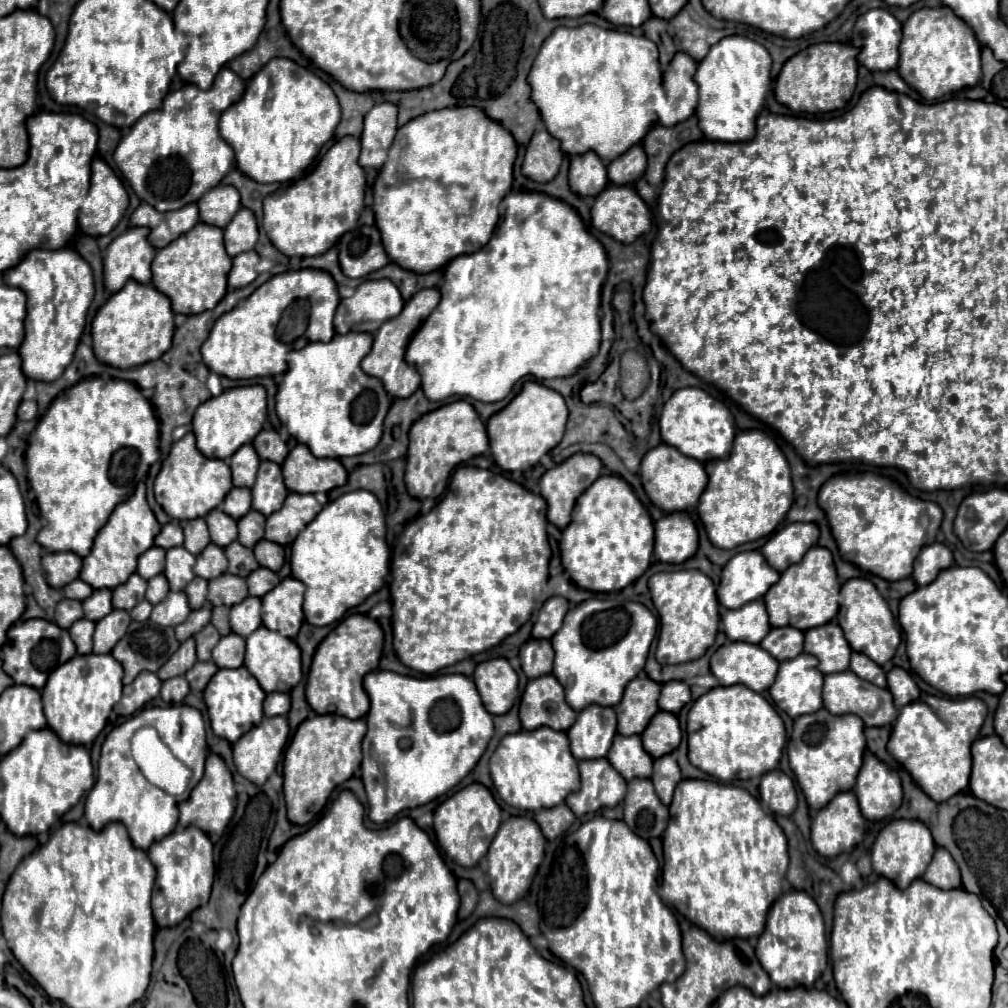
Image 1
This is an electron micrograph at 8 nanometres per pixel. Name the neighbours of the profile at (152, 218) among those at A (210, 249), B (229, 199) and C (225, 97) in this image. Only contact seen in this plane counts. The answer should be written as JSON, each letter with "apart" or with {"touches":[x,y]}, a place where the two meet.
{"A":{"touches":[178,237]},"B":{"touches":[198,212]},"C":{"touches":[169,210]}}

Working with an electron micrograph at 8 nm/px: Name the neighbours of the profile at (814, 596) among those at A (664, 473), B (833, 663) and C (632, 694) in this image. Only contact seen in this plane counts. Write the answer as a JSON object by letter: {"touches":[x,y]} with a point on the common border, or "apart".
{"A":"apart","B":{"touches":[819,626]},"C":"apart"}

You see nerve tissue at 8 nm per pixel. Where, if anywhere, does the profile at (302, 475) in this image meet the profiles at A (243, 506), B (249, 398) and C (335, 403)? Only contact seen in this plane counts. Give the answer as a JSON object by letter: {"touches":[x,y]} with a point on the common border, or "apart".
{"A":"apart","B":"apart","C":{"touches":[316,455]}}

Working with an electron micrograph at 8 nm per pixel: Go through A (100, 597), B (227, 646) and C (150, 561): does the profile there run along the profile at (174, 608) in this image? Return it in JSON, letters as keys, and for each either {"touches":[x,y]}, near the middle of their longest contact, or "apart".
{"A":"apart","B":"apart","C":"apart"}

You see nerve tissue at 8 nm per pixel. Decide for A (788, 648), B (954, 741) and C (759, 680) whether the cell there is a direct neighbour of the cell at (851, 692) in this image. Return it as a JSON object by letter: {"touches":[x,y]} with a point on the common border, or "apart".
{"A":"apart","B":{"touches":[895,718]},"C":"apart"}

